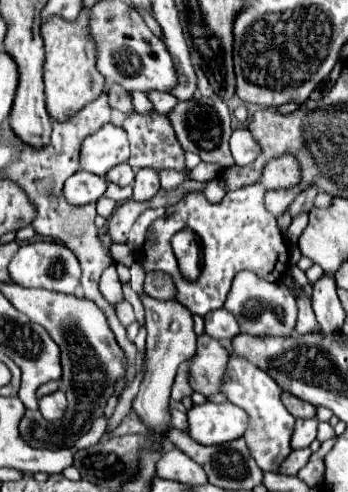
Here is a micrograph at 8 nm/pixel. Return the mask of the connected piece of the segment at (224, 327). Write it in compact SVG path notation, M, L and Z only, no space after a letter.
M216 309L216 311L210 311L204 315L204 333L218 341L224 341L224 339L230 341L232 337L236 337L240 333L240 329L230 311Z

